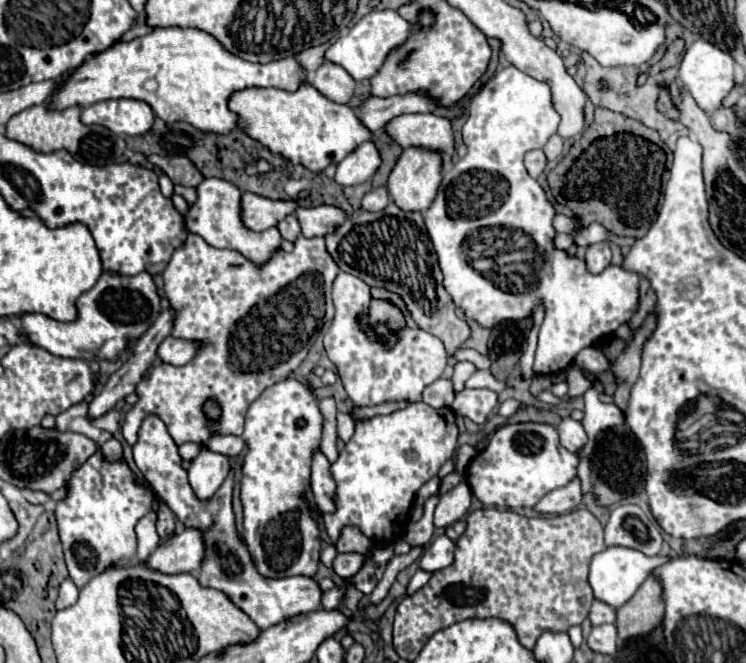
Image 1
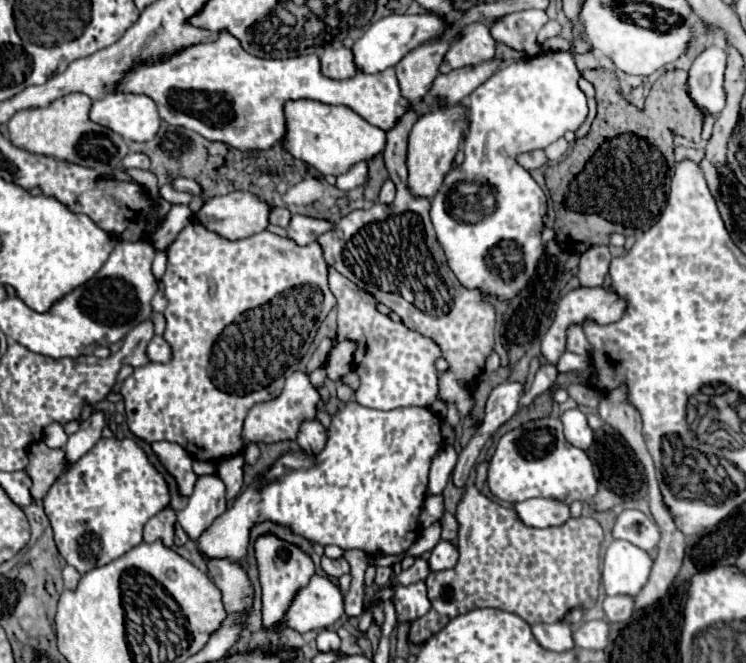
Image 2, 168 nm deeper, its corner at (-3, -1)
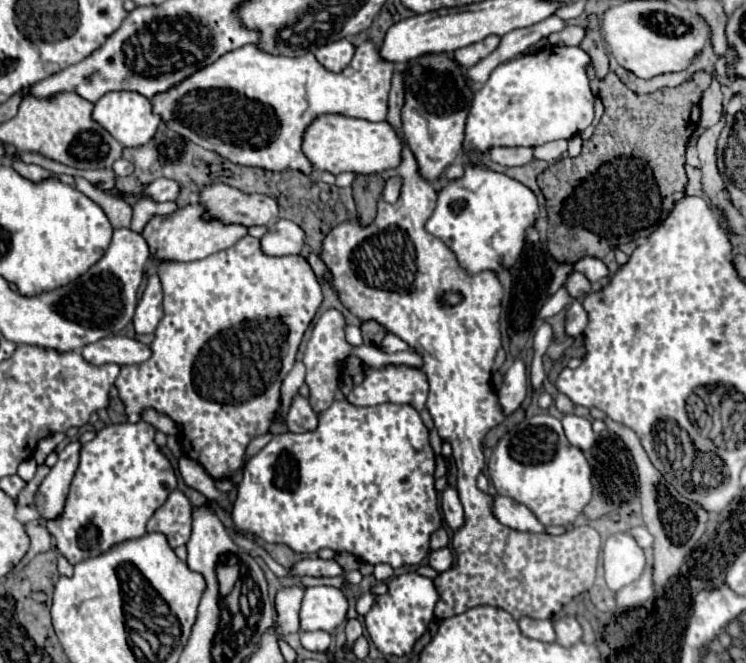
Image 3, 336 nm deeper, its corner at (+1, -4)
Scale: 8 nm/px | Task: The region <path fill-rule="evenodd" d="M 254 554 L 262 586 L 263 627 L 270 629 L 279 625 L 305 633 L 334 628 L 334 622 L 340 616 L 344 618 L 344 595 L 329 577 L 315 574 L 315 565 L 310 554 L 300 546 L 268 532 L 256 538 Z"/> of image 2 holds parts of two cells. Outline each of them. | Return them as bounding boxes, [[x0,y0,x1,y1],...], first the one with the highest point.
[[254,534,315,629],[281,574,345,633]]

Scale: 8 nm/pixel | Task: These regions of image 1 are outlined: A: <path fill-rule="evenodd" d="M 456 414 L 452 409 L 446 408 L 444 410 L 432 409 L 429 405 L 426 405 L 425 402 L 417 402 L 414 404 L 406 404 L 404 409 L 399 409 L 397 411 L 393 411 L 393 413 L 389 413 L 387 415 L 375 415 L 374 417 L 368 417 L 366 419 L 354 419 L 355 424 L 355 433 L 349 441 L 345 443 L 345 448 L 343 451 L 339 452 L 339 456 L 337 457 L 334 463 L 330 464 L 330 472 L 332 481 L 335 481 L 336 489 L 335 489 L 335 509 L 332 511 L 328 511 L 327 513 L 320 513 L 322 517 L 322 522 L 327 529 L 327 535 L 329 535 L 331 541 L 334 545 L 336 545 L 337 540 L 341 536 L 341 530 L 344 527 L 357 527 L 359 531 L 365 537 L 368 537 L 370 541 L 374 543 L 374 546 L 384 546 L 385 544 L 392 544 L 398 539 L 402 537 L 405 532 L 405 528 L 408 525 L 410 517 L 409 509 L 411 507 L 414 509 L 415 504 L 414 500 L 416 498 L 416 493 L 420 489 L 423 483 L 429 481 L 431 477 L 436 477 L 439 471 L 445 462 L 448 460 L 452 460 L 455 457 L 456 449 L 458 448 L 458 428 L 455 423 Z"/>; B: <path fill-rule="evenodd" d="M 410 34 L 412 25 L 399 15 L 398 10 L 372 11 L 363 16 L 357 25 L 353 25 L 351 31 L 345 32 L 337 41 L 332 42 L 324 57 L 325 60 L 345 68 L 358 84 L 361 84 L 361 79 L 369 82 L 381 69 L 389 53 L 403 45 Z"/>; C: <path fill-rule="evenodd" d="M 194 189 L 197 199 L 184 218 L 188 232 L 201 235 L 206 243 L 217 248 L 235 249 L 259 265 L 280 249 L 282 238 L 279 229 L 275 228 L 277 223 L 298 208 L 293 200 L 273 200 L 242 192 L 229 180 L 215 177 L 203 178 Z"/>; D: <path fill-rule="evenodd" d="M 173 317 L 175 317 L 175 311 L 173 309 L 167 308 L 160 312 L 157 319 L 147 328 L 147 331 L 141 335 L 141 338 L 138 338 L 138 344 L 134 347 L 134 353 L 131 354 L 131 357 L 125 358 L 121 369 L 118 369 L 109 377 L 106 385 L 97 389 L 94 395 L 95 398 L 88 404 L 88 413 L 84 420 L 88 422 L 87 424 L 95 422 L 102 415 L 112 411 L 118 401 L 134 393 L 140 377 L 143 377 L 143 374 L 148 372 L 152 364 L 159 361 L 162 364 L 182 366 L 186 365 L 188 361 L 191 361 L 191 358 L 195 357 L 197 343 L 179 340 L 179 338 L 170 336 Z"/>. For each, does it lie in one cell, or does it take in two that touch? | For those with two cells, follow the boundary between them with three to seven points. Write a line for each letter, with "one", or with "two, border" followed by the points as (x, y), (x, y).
A: one
B: one
C: two, border (242, 192), (239, 197), (239, 220), (242, 224), (252, 231), (261, 231), (274, 227)
D: two, border (169, 336), (165, 336), (155, 347), (155, 355), (158, 360)

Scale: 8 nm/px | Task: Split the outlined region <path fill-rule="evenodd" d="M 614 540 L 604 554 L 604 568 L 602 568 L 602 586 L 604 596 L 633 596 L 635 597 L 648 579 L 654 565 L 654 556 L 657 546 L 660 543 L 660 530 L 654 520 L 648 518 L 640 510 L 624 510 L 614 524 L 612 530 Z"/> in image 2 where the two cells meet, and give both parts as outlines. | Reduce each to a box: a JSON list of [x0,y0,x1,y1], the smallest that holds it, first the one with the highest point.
[[612,510,661,554],[602,540,654,597]]

